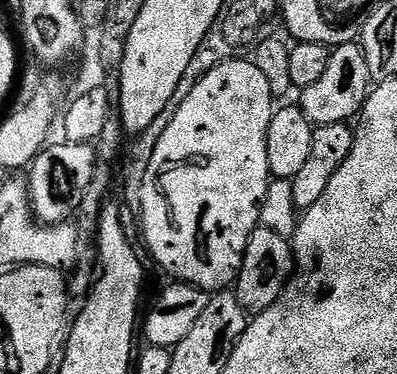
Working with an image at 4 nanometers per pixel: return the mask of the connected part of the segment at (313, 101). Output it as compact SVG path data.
M358 42L340 43L329 57L329 66L314 85L302 88L298 106L303 108L305 117L312 125L333 125L354 120L363 110L373 80L369 73L369 65L365 61L365 53Z

